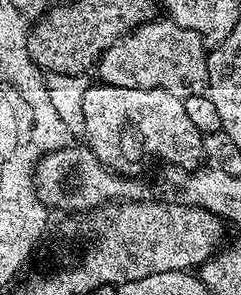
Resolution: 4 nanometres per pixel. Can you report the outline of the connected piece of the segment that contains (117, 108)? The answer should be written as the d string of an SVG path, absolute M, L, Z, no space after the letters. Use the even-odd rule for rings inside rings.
M98 82L91 85L83 99L83 143L95 153L101 164L116 175L141 177L152 165L153 159L161 163L170 163L173 169L190 173L198 170L206 162L203 141L205 136L195 129L195 125L187 117L185 100L167 93L163 89L127 89L112 87Z

